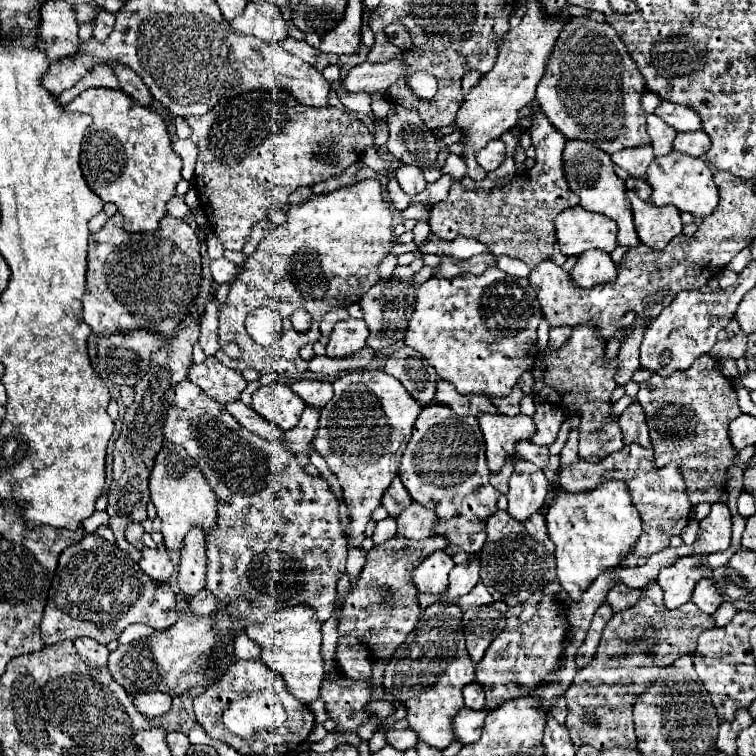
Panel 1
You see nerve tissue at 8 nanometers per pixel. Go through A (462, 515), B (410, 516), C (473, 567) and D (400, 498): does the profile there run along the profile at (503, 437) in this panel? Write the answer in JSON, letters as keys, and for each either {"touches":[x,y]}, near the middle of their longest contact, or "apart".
{"A":{"touches":[484,444]},"B":"apart","C":"apart","D":"apart"}

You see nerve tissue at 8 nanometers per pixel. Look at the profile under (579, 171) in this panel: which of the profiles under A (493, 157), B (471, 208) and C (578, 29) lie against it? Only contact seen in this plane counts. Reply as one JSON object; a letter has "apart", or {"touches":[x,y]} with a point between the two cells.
{"A":"apart","B":{"touches":[565,176]},"C":{"touches":[590,143]}}

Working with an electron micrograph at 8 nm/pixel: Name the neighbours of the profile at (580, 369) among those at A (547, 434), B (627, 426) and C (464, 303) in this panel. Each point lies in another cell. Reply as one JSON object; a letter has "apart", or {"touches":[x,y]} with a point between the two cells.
{"A":{"touches":[556,404]},"B":{"touches":[621,432]},"C":{"touches":[534,361]}}

